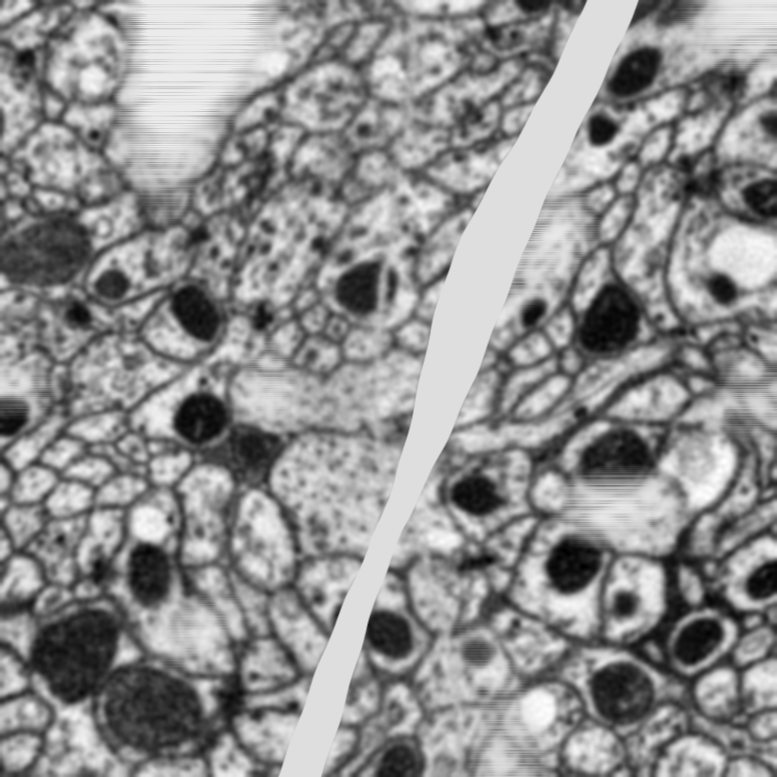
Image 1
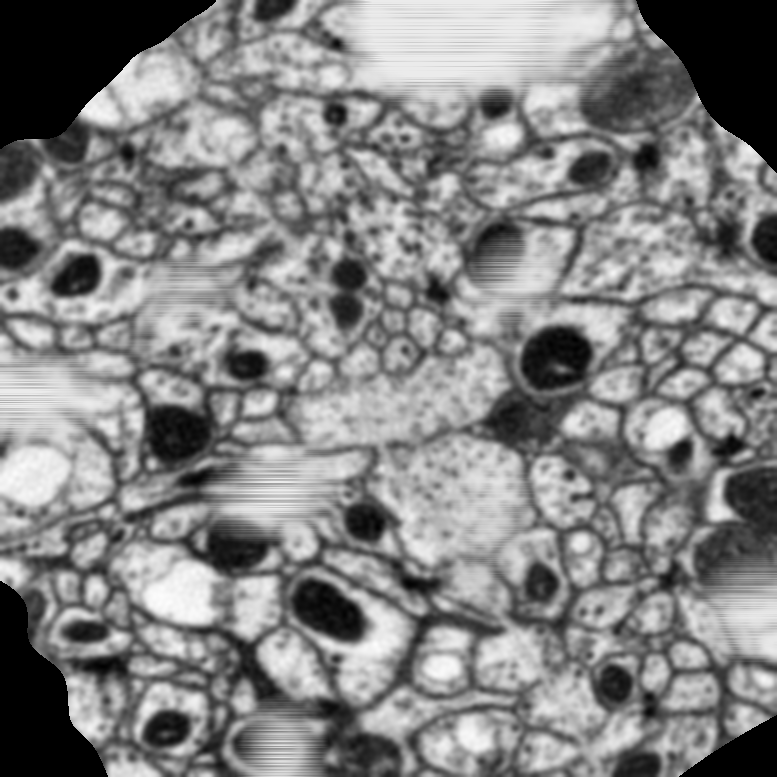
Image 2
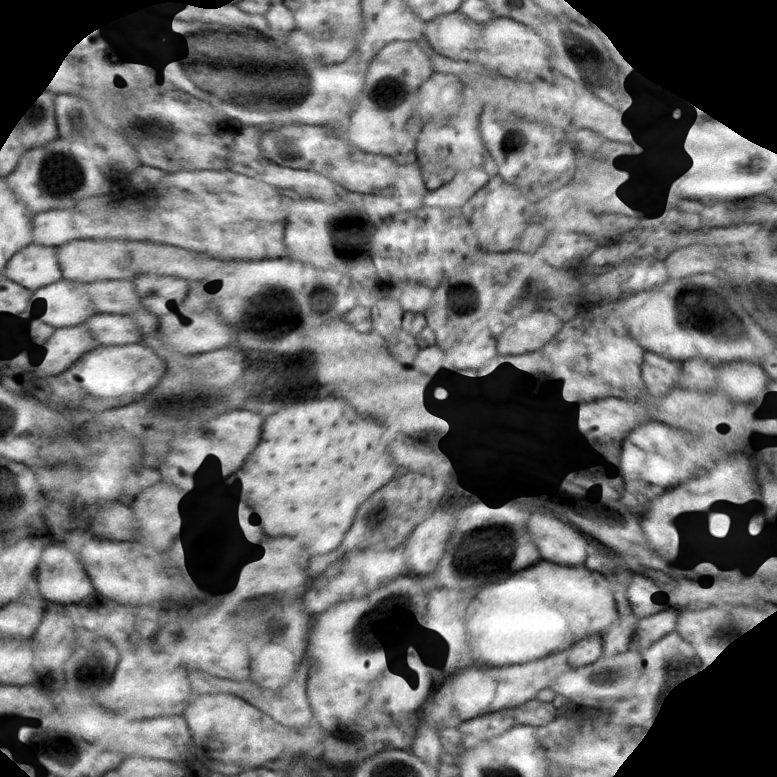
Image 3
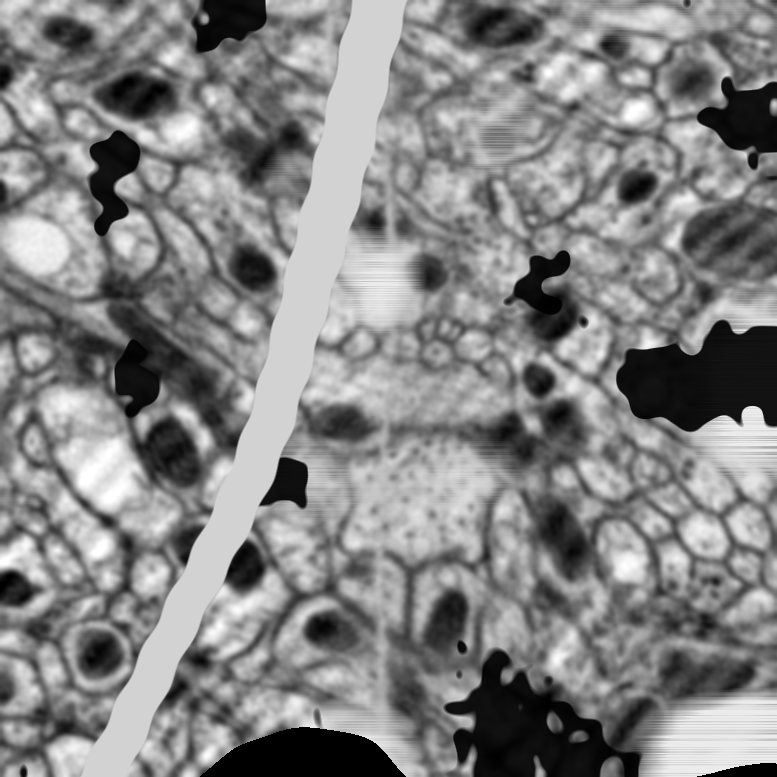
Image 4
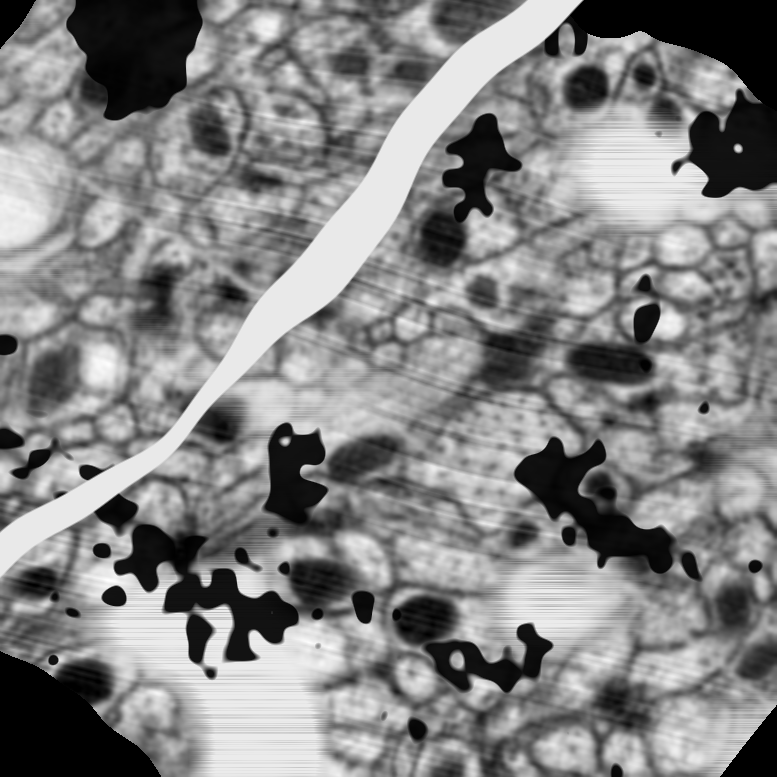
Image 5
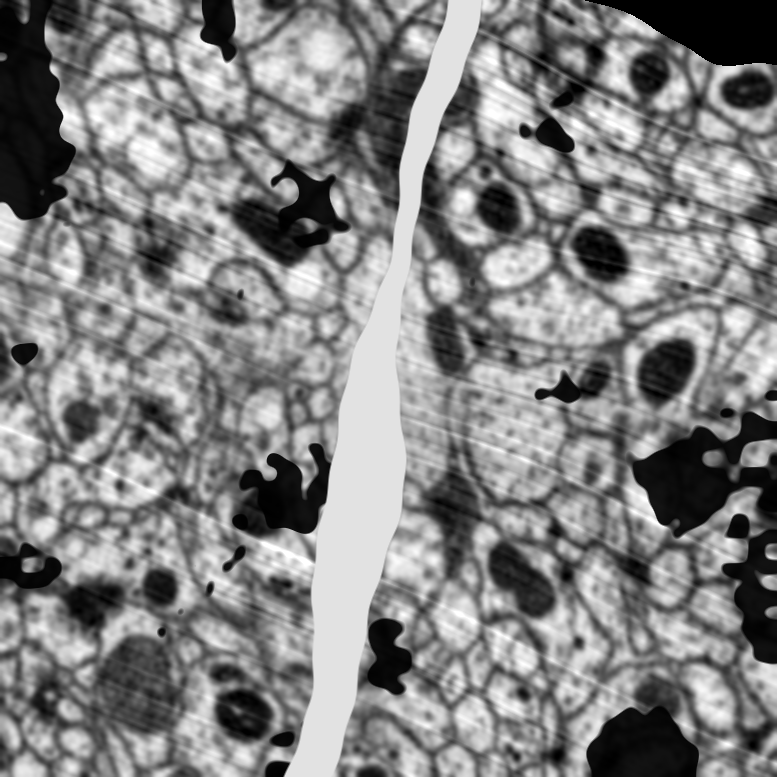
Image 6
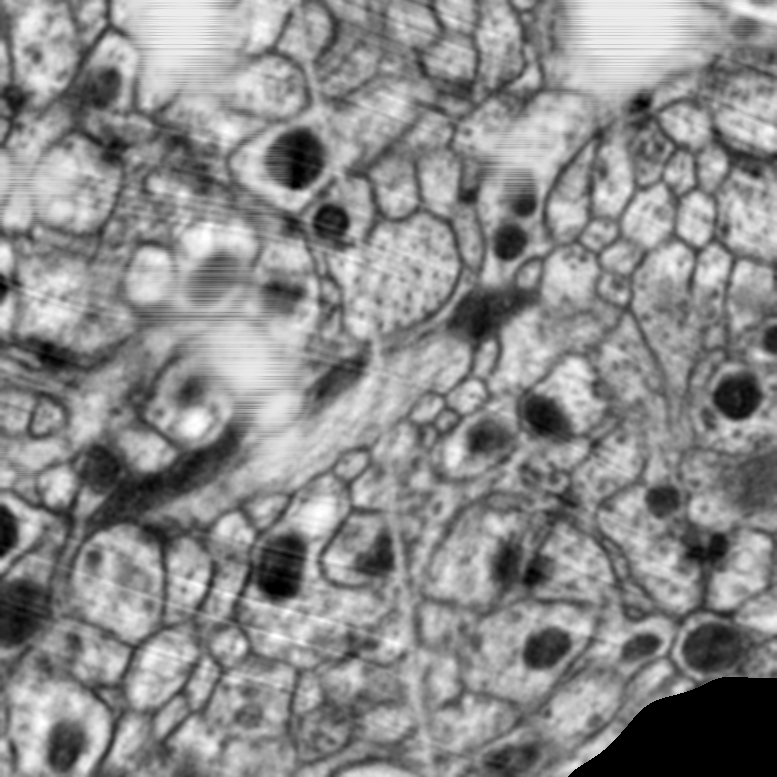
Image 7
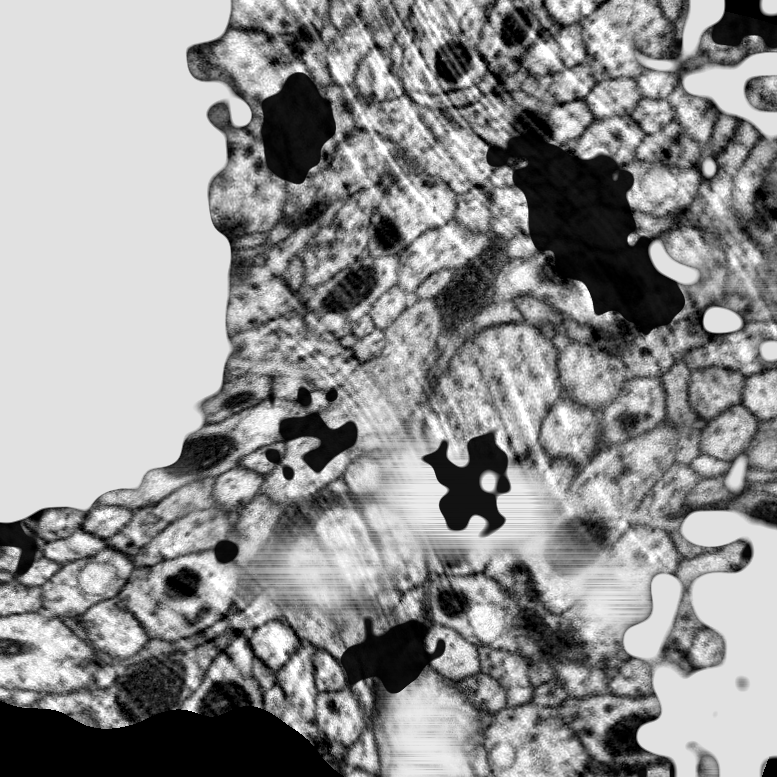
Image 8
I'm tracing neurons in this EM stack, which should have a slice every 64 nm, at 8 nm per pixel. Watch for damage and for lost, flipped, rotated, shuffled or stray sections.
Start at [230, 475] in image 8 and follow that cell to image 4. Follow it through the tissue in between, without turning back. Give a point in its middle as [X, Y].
[216, 298]

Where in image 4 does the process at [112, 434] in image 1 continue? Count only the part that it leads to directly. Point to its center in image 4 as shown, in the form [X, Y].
[644, 435]

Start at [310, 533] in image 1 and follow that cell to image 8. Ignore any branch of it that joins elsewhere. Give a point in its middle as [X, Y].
[495, 397]

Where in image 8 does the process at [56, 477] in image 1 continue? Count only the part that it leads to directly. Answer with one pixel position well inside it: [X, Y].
[609, 97]

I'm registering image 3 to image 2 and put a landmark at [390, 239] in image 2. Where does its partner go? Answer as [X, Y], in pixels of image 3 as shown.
[435, 251]

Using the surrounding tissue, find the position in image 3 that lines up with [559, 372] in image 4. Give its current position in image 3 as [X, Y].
[313, 279]

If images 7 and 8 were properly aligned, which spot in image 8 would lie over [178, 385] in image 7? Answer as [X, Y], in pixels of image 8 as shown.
[371, 572]

